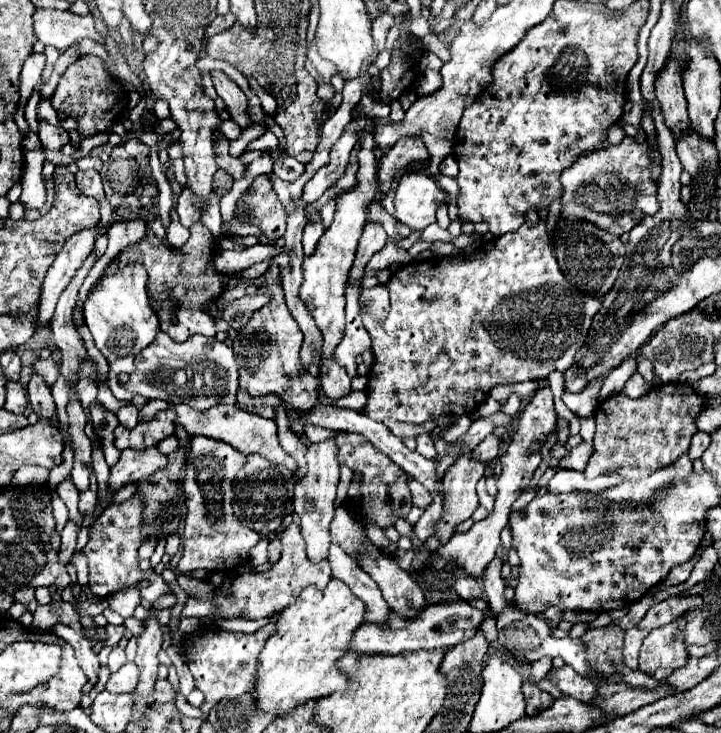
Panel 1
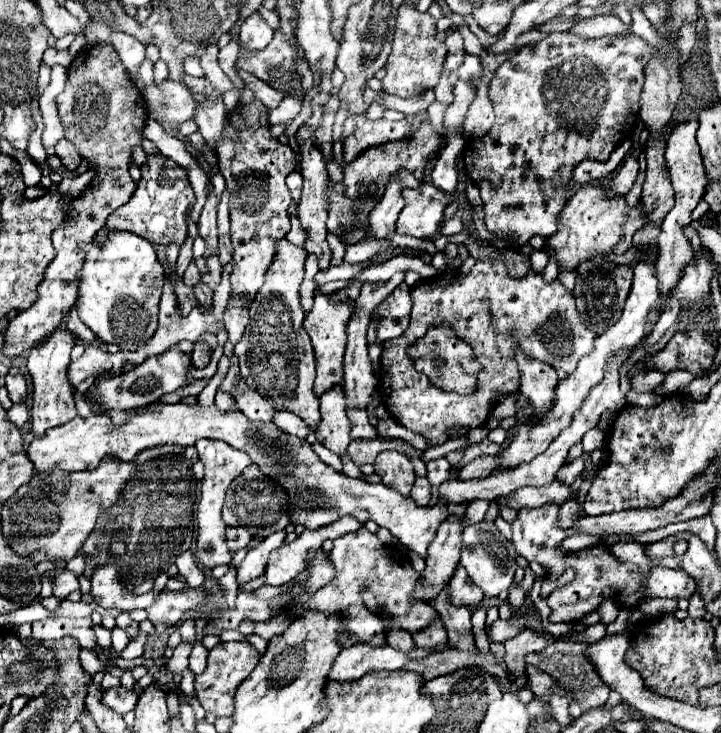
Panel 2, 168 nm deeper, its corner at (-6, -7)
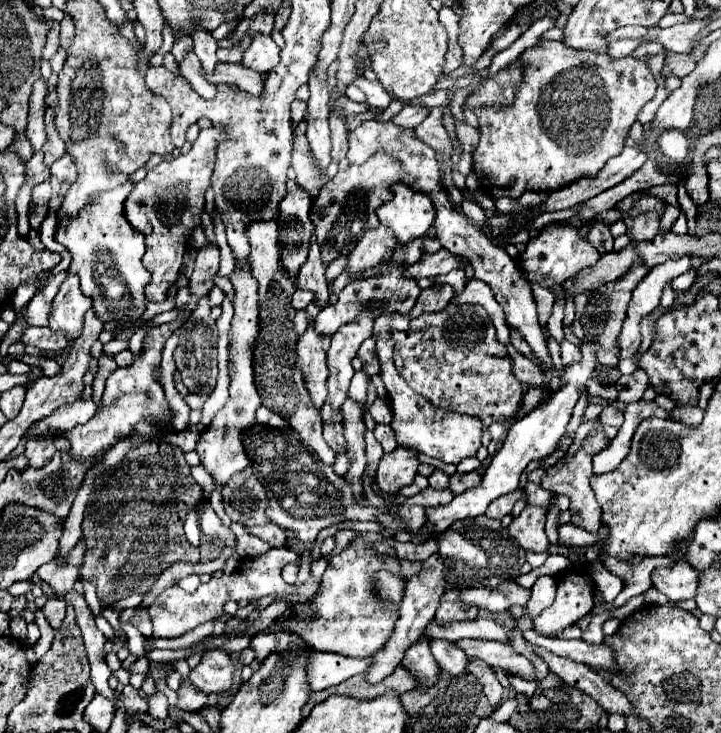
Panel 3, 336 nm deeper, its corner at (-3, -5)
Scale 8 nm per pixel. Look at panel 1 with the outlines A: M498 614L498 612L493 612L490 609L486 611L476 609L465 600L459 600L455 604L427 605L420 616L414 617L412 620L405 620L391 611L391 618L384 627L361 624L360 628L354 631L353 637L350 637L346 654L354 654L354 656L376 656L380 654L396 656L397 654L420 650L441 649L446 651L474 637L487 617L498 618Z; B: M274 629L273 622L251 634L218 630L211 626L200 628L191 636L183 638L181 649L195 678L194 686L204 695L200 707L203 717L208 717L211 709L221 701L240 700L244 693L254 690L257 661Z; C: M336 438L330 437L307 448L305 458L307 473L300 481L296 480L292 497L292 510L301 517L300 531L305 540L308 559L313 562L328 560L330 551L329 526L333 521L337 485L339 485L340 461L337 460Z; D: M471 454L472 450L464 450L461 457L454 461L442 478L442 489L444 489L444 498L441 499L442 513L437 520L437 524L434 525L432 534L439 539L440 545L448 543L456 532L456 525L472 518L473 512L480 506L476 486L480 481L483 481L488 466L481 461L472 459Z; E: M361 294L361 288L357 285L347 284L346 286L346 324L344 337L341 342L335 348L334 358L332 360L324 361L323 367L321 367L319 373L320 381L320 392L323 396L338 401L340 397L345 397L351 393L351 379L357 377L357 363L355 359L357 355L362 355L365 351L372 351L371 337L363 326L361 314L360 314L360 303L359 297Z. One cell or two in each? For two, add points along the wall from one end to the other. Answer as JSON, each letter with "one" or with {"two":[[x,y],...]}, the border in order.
{"A":"one","B":"one","C":"one","D":"one","E":{"two":[[333,359],[343,369],[350,379]]}}

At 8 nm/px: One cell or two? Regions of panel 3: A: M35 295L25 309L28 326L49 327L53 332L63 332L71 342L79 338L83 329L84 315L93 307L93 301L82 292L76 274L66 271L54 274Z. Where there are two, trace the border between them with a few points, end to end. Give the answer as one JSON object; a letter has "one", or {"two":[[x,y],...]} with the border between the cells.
{"A":{"two":[[69,273],[52,299],[48,315],[49,326]]}}

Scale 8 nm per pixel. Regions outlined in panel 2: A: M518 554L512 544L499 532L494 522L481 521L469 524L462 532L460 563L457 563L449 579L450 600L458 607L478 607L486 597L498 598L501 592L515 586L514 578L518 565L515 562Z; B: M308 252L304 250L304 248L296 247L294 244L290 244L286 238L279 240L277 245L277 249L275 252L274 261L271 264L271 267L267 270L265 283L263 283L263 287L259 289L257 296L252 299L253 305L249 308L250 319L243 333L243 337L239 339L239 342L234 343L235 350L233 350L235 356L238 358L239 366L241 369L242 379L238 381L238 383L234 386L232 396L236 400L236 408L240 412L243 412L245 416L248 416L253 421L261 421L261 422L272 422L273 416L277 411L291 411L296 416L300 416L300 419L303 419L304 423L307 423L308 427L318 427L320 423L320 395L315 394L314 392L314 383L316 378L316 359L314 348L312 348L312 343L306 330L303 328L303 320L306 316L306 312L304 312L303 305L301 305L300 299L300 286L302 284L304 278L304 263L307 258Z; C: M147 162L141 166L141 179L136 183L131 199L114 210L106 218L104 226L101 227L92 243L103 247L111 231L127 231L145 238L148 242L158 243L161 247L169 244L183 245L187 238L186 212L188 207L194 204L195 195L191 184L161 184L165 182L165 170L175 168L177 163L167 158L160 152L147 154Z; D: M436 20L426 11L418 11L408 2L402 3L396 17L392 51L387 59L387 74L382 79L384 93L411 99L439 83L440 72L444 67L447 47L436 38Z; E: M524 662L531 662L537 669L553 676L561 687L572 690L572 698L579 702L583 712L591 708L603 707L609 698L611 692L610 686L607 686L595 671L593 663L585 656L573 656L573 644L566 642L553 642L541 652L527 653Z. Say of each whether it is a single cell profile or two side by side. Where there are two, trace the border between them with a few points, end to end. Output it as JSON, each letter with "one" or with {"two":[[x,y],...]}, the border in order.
{"A":{"two":[[460,563],[468,577],[485,596]]},"B":{"two":[[242,378],[252,389],[261,393],[278,410]]},"C":"one","D":"one","E":"one"}

